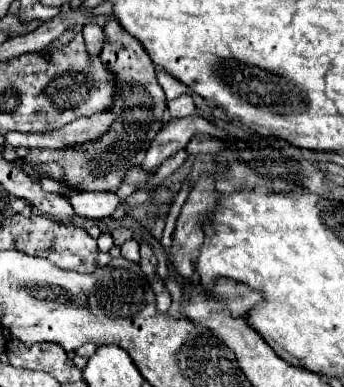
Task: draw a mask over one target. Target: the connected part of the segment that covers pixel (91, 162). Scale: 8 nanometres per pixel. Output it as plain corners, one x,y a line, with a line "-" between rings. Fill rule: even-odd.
109,19
103,31
105,45
101,51
101,59
115,73
119,83
115,91
115,103
111,107
111,111
117,115
117,121
113,123
111,131
107,131
97,141
89,141
61,151
31,149
31,155
25,159
37,171
43,163
59,163
65,171
65,183
79,191
115,191
123,183
125,171
143,163
147,147
163,127
161,121
167,107
165,93
155,77
155,65
143,45
139,45
139,39
129,35
117,19

